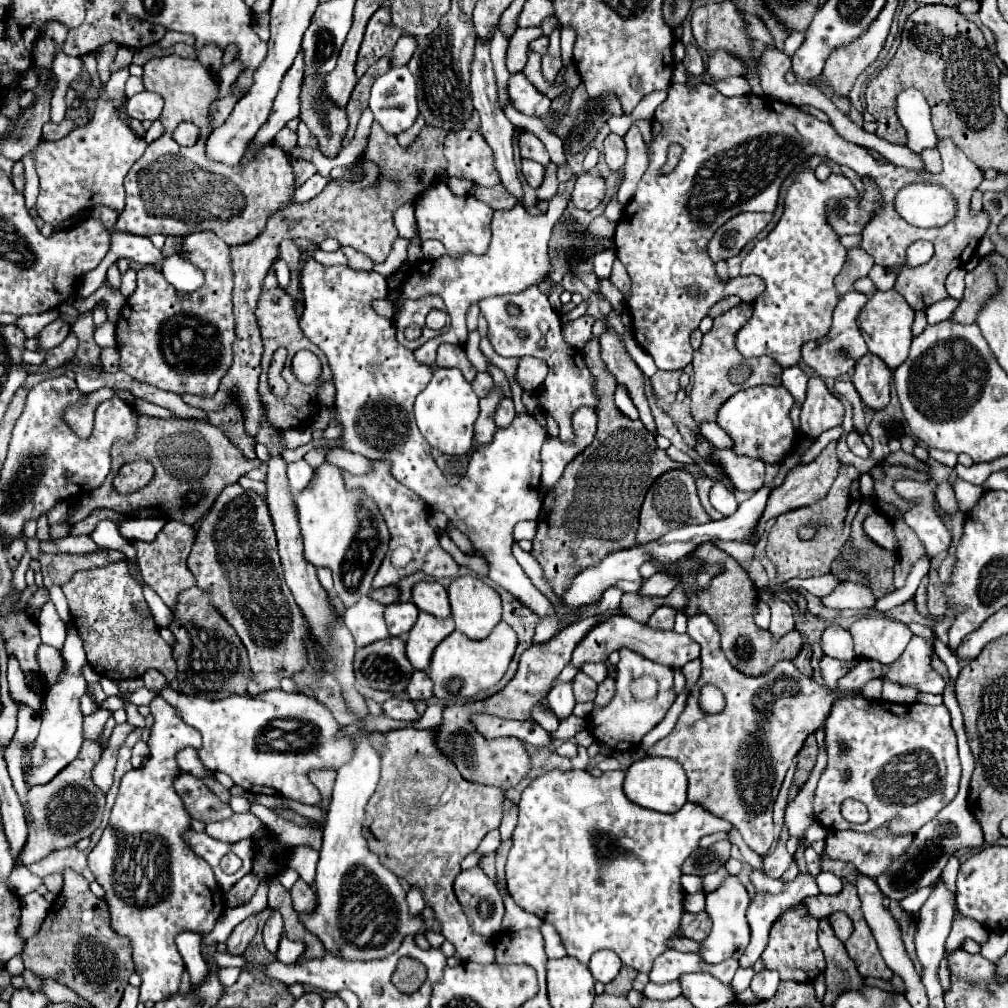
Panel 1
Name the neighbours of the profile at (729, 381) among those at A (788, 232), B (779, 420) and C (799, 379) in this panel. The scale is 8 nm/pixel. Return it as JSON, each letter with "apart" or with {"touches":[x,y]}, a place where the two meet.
{"A":{"touches":[753,356]},"B":{"touches":[741,391]},"C":{"touches":[781,376]}}

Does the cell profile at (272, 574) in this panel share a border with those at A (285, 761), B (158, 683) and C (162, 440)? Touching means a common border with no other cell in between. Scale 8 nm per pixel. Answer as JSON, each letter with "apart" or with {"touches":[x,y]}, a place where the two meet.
{"A":{"touches":[263,691]},"B":"apart","C":{"touches":[220,493]}}

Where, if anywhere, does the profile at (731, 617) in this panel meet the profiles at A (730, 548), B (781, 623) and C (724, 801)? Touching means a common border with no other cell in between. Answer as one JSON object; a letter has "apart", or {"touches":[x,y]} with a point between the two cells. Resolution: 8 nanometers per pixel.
{"A":{"touches":[725,552]},"B":{"touches":[780,638]},"C":{"touches":[724,652]}}

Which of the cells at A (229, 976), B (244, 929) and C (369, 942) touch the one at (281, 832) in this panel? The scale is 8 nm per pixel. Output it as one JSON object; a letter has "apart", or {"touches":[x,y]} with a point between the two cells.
{"A":"apart","B":"apart","C":{"touches":[321,840]}}

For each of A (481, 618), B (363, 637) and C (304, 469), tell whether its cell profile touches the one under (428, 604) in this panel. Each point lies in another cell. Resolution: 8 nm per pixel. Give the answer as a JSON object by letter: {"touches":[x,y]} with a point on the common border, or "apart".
{"A":{"touches":[449,602]},"B":"apart","C":"apart"}

